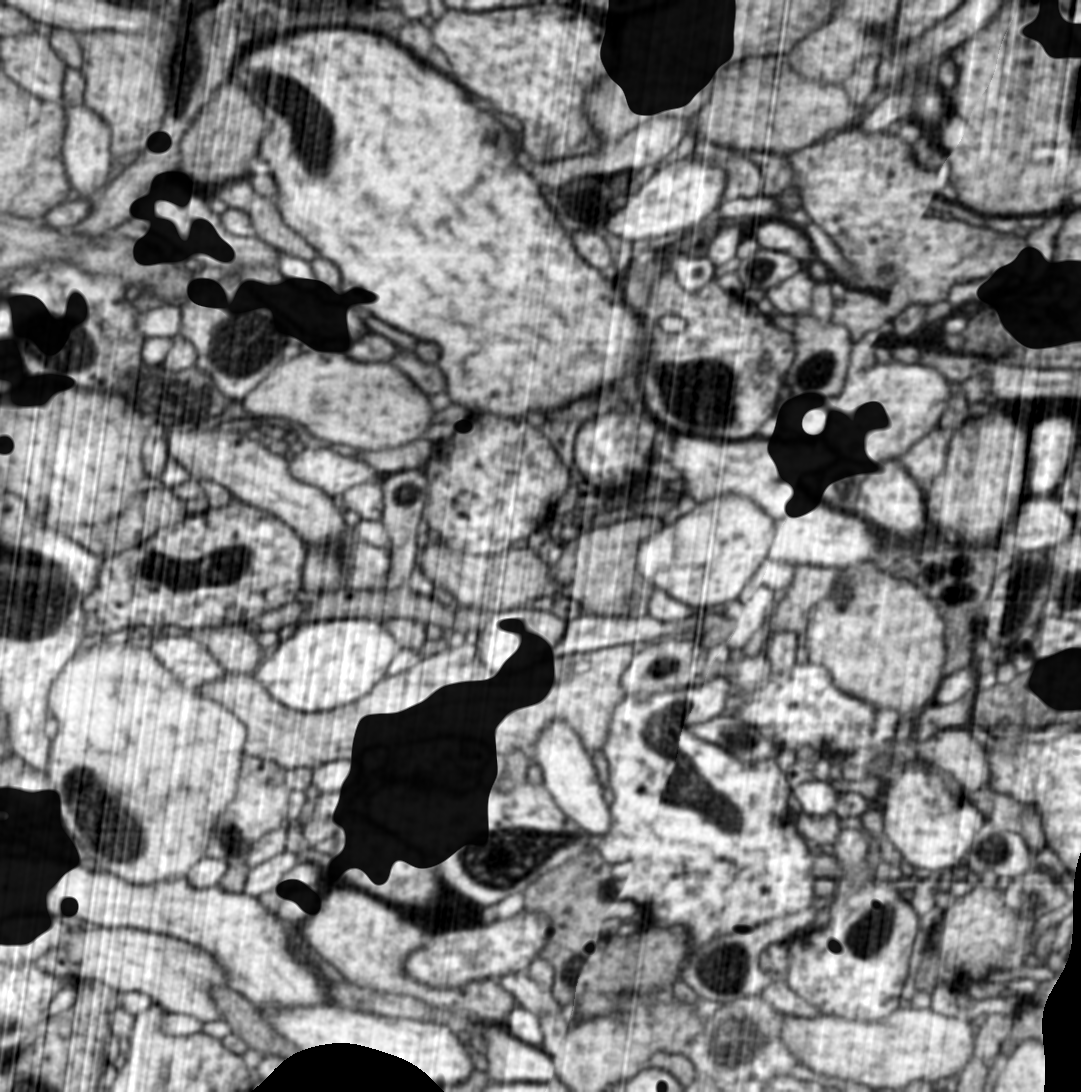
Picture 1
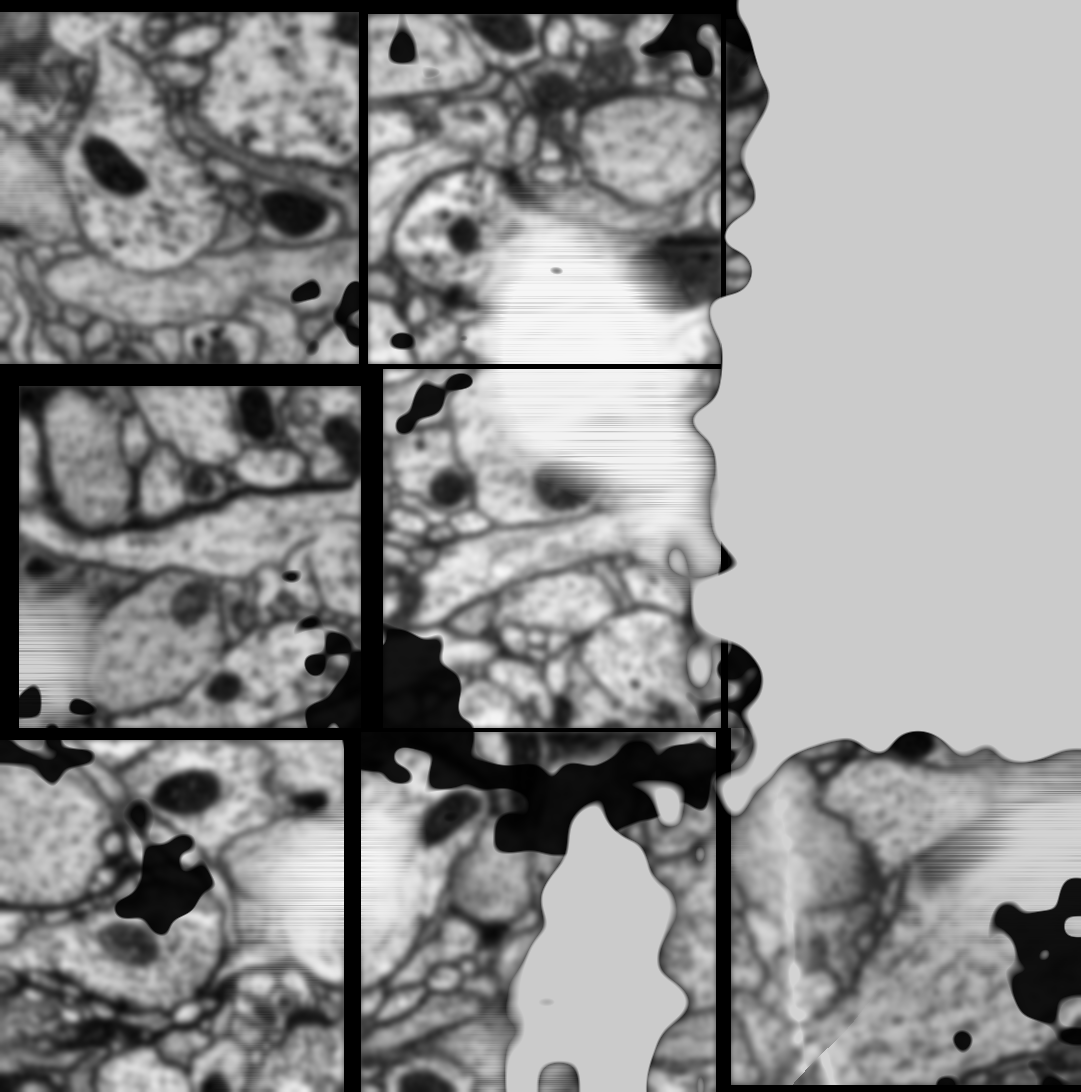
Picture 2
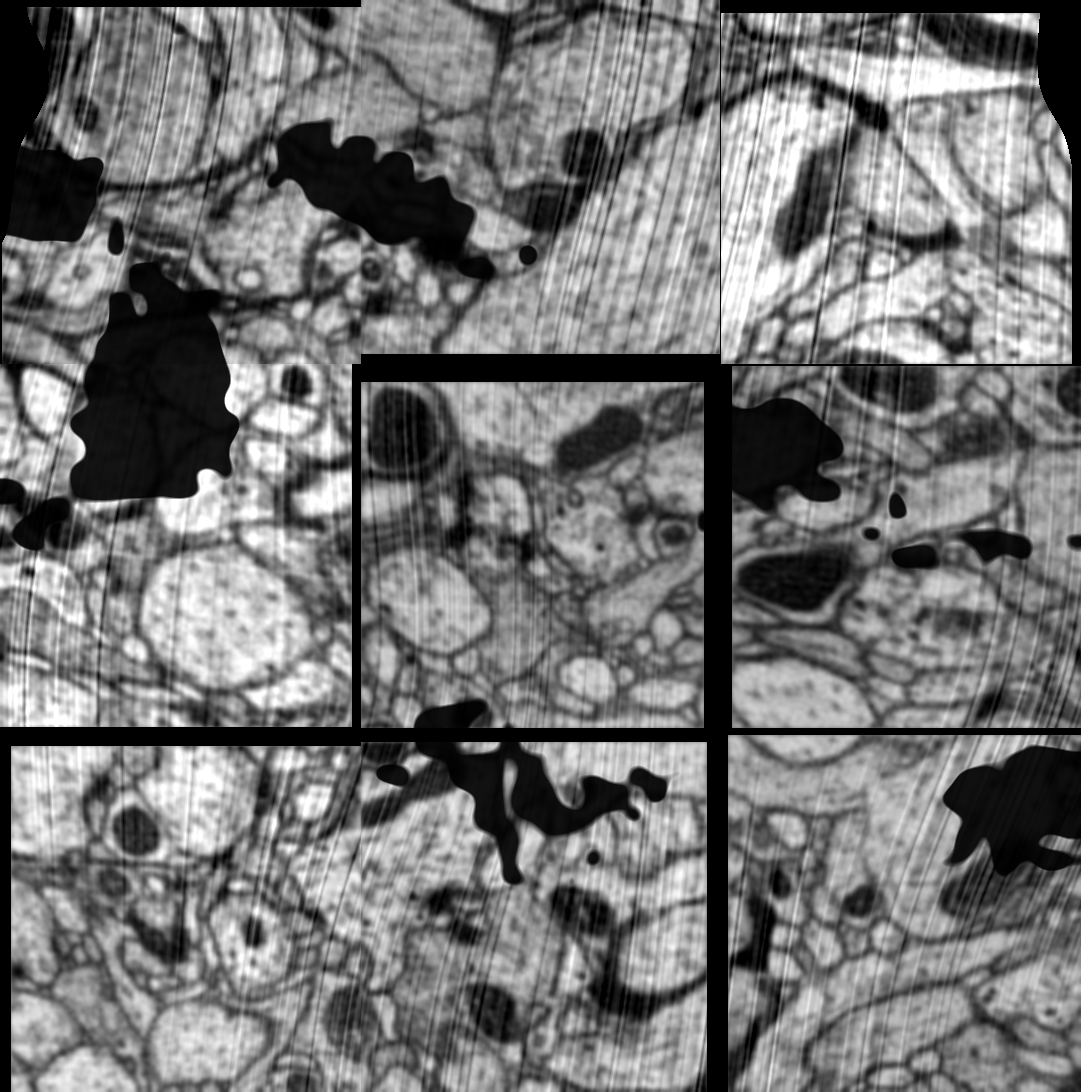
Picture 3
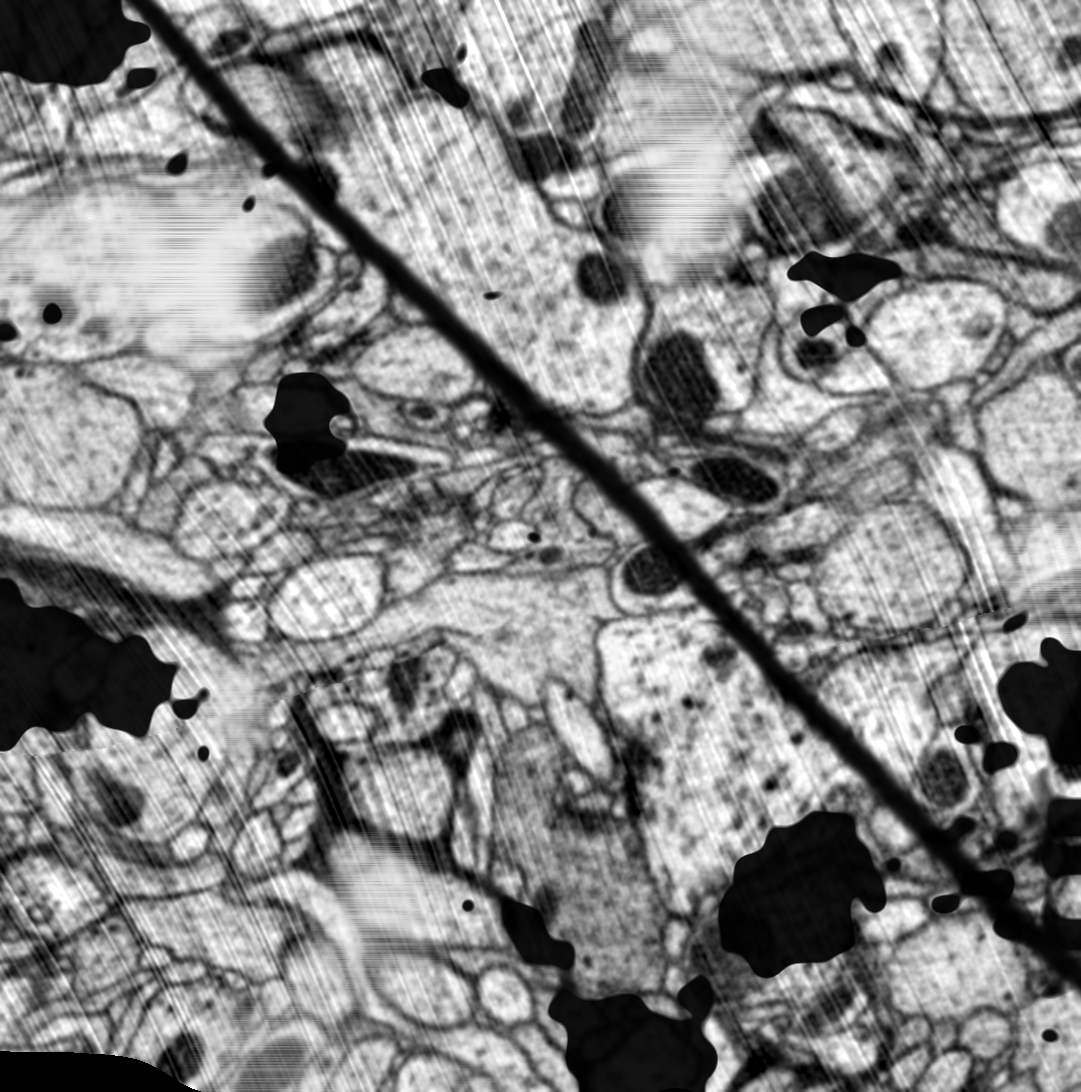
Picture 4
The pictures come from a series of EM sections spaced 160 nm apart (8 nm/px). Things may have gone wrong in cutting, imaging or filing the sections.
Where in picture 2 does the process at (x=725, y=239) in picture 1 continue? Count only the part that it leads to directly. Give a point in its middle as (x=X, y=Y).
(x=292, y=977)

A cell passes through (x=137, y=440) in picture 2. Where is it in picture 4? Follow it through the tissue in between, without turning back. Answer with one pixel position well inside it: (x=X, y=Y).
(x=962, y=433)

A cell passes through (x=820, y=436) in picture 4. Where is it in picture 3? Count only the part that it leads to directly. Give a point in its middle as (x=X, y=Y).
(x=271, y=458)

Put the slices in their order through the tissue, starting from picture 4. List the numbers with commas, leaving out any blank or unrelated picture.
4, 3, 1, 2

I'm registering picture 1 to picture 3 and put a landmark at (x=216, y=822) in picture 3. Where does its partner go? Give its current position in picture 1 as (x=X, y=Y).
(x=910, y=839)

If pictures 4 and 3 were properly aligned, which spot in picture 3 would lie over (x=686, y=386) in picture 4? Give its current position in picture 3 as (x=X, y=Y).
(x=391, y=444)

